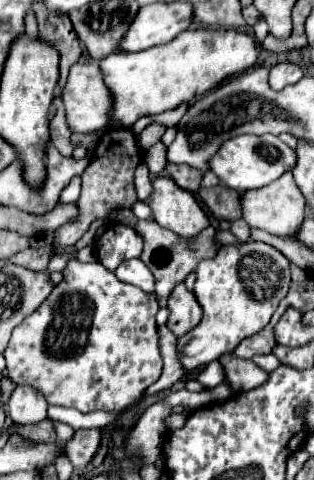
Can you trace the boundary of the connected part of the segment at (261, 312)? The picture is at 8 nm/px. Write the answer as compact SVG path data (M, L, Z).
M246 241L240 247L224 245L216 257L200 261L196 269L194 295L204 311L202 321L178 339L178 353L184 369L220 359L238 347L252 333L262 331L280 299L288 293L290 269L288 259L274 247L258 241Z

